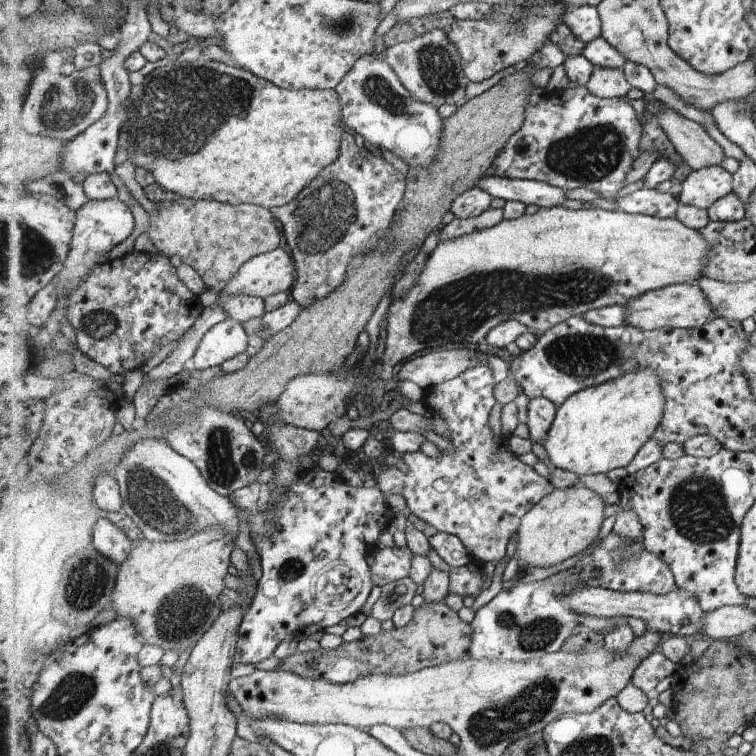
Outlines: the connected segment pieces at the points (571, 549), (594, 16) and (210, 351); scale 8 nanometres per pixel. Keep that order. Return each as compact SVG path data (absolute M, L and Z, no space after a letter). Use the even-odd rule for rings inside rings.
M582 484L555 490L525 515L516 532L515 553L519 558L518 563L522 570L527 567L549 568L549 566L555 566L567 558L573 558L575 554L583 552L593 542L596 542L601 524L605 522L603 510L605 510L607 502L597 492L593 492L593 489L594 487Z
M585 5L569 9L563 22L574 36L586 44L602 36L602 20L598 6Z
M225 317L209 328L196 352L186 360L187 367L201 369L221 366L240 354L247 353L250 337L245 327L235 318Z

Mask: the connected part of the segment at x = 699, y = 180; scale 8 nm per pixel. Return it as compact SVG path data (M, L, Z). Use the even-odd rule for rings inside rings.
M710 166L694 170L685 182L682 182L682 191L679 195L681 203L687 206L696 206L708 209L713 206L720 198L734 192L734 174L730 174L723 166Z

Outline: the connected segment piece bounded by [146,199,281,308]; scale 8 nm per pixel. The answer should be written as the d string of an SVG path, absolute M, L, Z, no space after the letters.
M181 199L179 202L158 202L159 214L150 215L150 227L146 234L158 254L179 256L182 262L191 266L204 281L205 290L200 294L201 302L207 308L213 308L220 300L220 294L227 288L233 277L255 256L272 251L281 242L281 232L275 224L271 209L251 203L233 205L214 200Z

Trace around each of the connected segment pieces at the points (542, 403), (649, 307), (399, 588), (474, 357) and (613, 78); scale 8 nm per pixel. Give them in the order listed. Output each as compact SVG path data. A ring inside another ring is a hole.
M535 397L531 399L531 402L528 403L528 419L526 421L530 439L541 445L547 442L557 409L557 406L548 398Z
M698 281L674 284L647 292L639 298L633 298L626 307L627 320L625 320L625 325L645 329L646 331L668 327L671 329L695 328L718 318L714 306L709 302L707 294L701 290Z
M410 576L403 580L398 580L382 587L380 597L373 605L370 616L380 623L383 620L392 620L393 615L404 606L413 602L417 595L419 584Z
M457 348L451 350L437 350L437 352L433 351L424 356L417 356L416 358L409 359L406 363L401 364L393 374L400 380L410 380L416 383L426 391L432 385L457 378L459 374L463 374L470 368L475 368L475 366L481 366L482 364L489 366L489 368L493 370L495 376L495 380L493 381L496 385L503 382L511 374L510 365L507 364L505 360L501 360L499 356Z
M595 66L591 80L587 84L587 88L595 96L607 99L626 97L631 87L623 69L601 66Z

